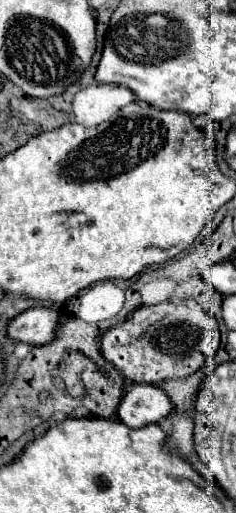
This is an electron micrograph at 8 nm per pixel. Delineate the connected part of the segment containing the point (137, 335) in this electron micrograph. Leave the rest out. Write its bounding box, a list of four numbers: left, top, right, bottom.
[102,299,220,383]

